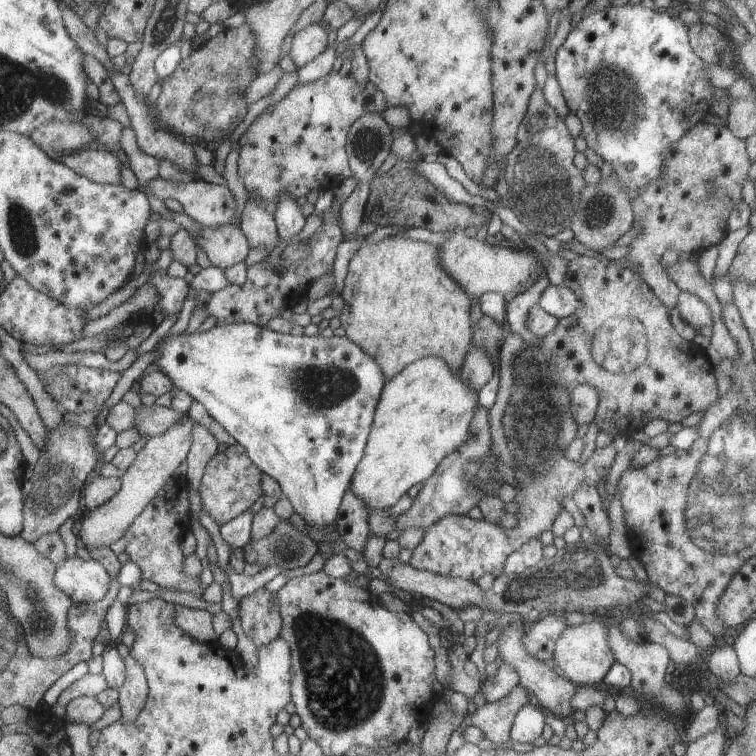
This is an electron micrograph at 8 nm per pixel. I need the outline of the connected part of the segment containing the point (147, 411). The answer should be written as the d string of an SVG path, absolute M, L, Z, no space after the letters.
M140 406L136 408L136 418L133 428L140 432L141 437L148 438L163 434L185 417L185 414L162 406Z

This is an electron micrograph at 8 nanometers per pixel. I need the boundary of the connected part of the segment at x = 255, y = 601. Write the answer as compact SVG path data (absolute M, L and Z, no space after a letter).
M264 587L239 601L240 625L246 636L260 648L280 637L282 618L276 598Z

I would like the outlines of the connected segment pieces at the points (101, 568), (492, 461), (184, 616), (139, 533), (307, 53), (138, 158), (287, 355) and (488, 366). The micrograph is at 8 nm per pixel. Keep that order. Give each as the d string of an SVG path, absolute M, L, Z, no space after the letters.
M77 555L66 556L54 574L57 587L74 600L75 604L102 601L109 593L112 576L102 563L82 560Z
M483 407L477 410L470 429L469 440L443 460L433 477L424 482L422 490L413 499L412 507L398 516L395 528L399 530L416 528L425 532L448 514L468 515L471 508L480 505L482 498L498 495L503 477L496 466L501 459L492 452L489 420L489 410Z
M177 606L177 626L181 628L185 634L188 634L191 638L196 638L198 642L214 643L217 642L216 632L214 632L214 626L212 625L213 614L210 614L208 610L194 609L190 607Z
M171 477L152 498L152 501L140 516L130 524L124 532L126 540L125 552L142 572L142 580L156 583L161 588L176 592L194 592L198 596L204 594L200 577L184 574L185 555L180 543L189 530L191 521L190 502L188 501L188 485L186 479Z
M313 24L295 34L289 53L299 70L326 51L328 46L325 27Z
M124 128L122 138L120 138L120 146L127 155L128 164L130 164L129 168L132 169L132 172L138 179L137 189L148 195L146 184L150 180L156 180L159 177L160 161L152 156L148 156L148 154L144 154L140 150L132 128Z
M233 323L224 326L215 326L207 332L194 332L194 334L176 334L161 340L156 346L156 358L154 364L166 374L172 385L183 390L194 400L200 402L226 431L240 444L252 463L264 474L274 478L284 497L290 501L294 513L300 515L310 526L326 530L333 526L340 517L341 503L352 484L353 475L360 463L364 460L365 450L368 448L369 434L372 432L373 422L377 406L380 404L381 394L385 387L385 374L380 364L372 355L364 350L352 339L347 337L324 338L323 336L291 336L269 330L268 327L255 326L251 323Z
M474 346L474 349L466 354L465 365L462 366L459 375L470 386L481 390L494 376L492 358L486 354L486 350Z

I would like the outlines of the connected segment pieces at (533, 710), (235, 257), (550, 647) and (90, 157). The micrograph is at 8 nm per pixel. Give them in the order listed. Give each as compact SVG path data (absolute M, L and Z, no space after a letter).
M535 701L518 710L510 730L510 738L520 744L532 743L542 737L546 726L545 712Z
M222 224L214 228L204 228L195 239L214 267L222 271L246 260L250 252L250 242L234 224Z
M553 611L531 625L530 632L525 636L526 650L541 662L552 661L556 642L567 626L564 613Z
M80 150L62 156L62 163L94 183L121 185L120 159L106 150Z

